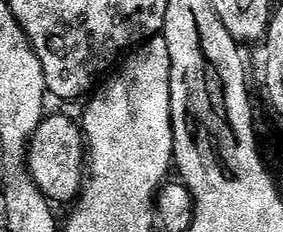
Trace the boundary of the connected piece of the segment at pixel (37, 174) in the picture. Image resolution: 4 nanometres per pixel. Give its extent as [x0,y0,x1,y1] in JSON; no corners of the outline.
[30,113,86,202]

